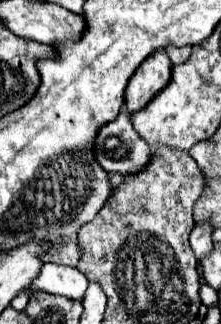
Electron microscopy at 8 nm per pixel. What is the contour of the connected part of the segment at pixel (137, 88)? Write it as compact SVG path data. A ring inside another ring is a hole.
M155 52L151 60L145 60L135 76L131 76L125 90L125 108L129 114L143 110L171 80L173 64L167 52Z

